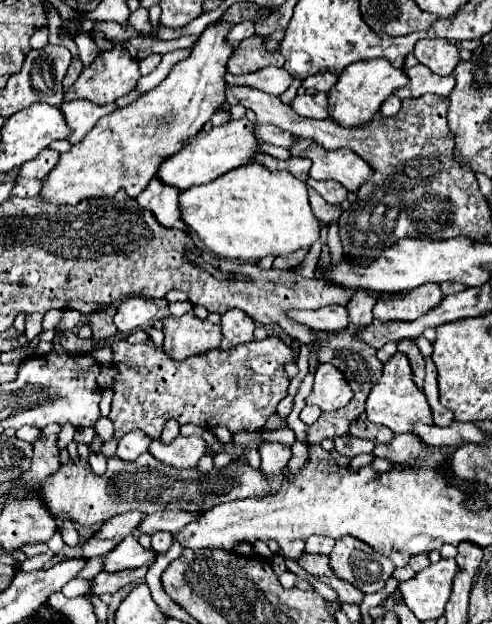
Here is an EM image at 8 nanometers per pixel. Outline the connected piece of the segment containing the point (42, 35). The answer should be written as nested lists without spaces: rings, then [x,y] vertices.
[[[42,27],[34,31],[30,38],[31,49],[35,50],[44,49],[49,43],[48,34],[49,29],[47,27]]]

